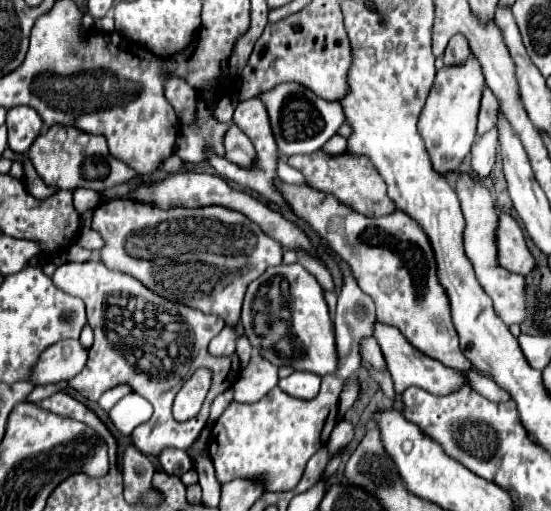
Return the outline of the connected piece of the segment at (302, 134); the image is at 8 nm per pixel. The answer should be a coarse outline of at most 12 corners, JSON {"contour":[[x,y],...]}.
{"contour":[[301,84],[261,94],[281,156],[317,152],[345,122]]}

